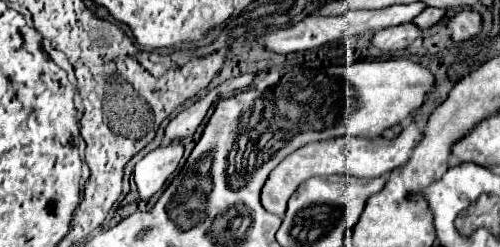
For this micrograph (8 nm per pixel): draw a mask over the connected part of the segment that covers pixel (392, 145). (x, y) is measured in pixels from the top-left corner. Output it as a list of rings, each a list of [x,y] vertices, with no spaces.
[[[410,125],[404,129],[396,139],[386,137],[374,137],[374,139],[362,139],[362,137],[342,137],[342,139],[326,139],[322,143],[308,143],[300,147],[298,151],[290,153],[282,163],[268,175],[264,187],[262,187],[262,207],[278,217],[284,217],[286,213],[286,201],[294,193],[294,189],[306,181],[308,177],[328,177],[328,175],[352,175],[352,177],[380,177],[390,173],[392,169],[404,165],[412,153],[412,149],[422,139],[422,133]]]

